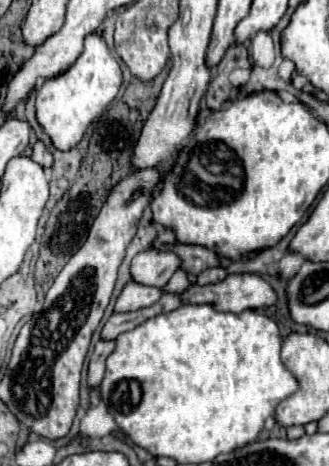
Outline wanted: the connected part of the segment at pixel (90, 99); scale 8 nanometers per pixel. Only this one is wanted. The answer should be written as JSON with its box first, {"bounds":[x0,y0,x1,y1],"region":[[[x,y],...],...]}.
{"bounds":[36,30,122,150],"region":[[[100,30],[86,38],[86,48],[78,60],[62,74],[48,78],[36,94],[36,118],[50,134],[52,142],[60,150],[74,148],[90,122],[106,110],[106,106],[116,98],[122,86],[122,70],[116,58],[110,54]]]}

